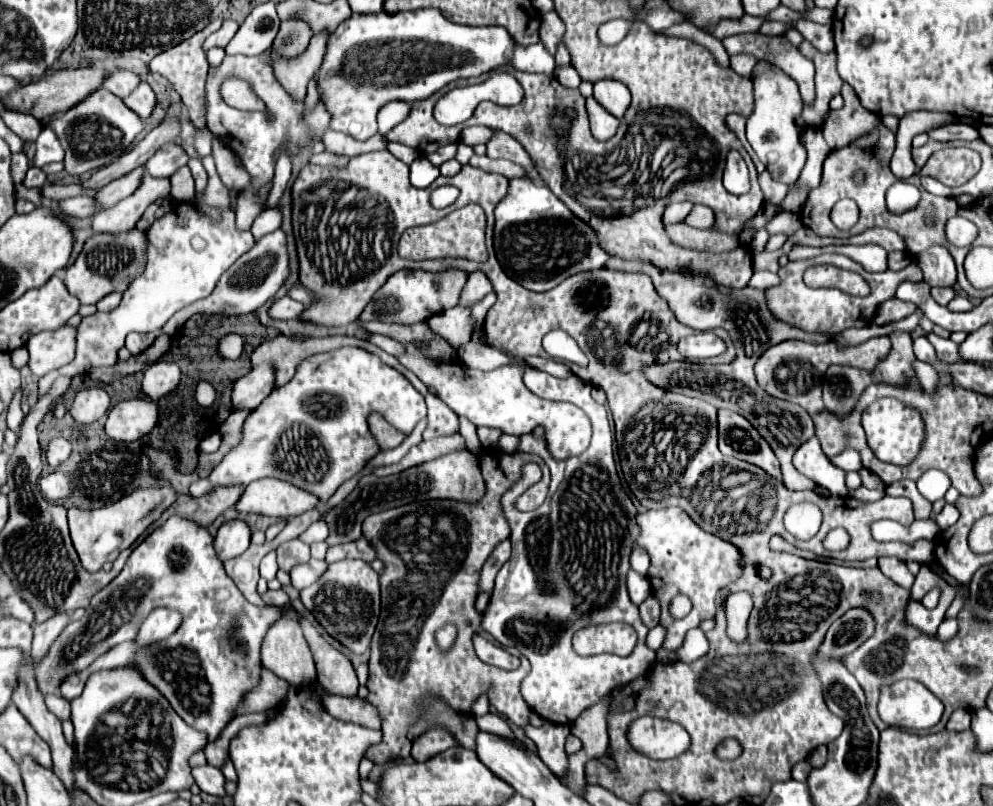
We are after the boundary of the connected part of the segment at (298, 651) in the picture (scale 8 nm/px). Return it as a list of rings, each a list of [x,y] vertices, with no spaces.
[[[289,609],[285,615],[281,615],[267,631],[263,645],[261,645],[261,661],[263,667],[273,671],[277,677],[285,679],[287,683],[311,683],[315,681],[315,665],[313,665],[313,657],[311,651],[307,647],[307,641],[301,633],[301,627],[297,623],[297,615],[293,613],[293,609]]]

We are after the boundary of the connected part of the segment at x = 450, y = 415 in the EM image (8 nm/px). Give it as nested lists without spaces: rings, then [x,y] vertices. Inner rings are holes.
[[[369,351],[373,355],[377,355],[383,363],[387,363],[389,367],[397,369],[399,373],[403,373],[405,377],[412,383],[412,385],[423,395],[427,401],[427,419],[429,425],[423,431],[423,439],[433,439],[433,437],[445,437],[445,435],[455,435],[459,433],[459,417],[435,395],[431,395],[427,387],[415,377],[409,369],[405,369],[393,355],[389,353],[381,353],[381,351]]]

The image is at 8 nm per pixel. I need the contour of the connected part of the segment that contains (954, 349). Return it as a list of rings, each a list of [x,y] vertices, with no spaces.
[[[935,333],[927,335],[927,339],[933,343],[935,351],[937,351],[937,357],[945,363],[975,363],[975,361],[961,361],[961,355],[959,355],[959,345],[953,343],[951,339],[941,339],[937,337]]]

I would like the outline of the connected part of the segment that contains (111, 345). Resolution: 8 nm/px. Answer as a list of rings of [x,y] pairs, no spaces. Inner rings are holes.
[[[177,203],[163,217],[155,219],[147,229],[147,265],[145,271],[129,283],[119,307],[111,313],[95,313],[83,317],[77,327],[77,355],[63,369],[51,371],[39,379],[39,397],[47,393],[59,375],[75,377],[87,373],[93,367],[113,365],[117,361],[117,349],[125,345],[129,331],[159,333],[163,325],[183,307],[205,299],[217,287],[221,275],[253,247],[255,239],[251,231],[239,231],[235,225],[235,213],[231,209],[221,211],[219,219],[213,219],[191,203]]]

